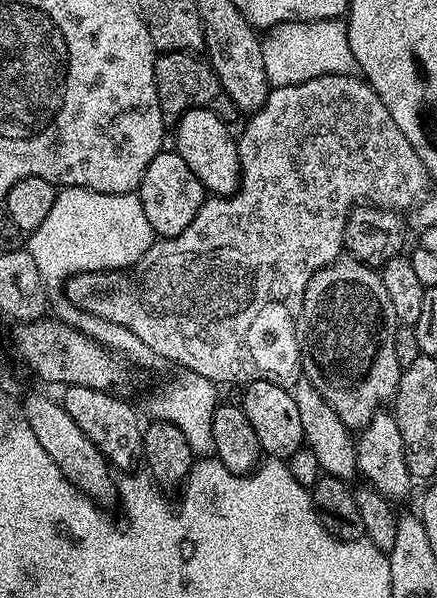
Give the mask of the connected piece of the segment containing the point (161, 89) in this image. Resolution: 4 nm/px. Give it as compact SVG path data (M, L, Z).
M193 51L162 52L154 61L154 81L160 98L160 110L167 121L177 121L190 108L212 110L212 114L216 114L228 125L233 125L234 119L239 119L238 107L232 98L228 98L224 86L220 86L220 78L216 78L209 63Z

